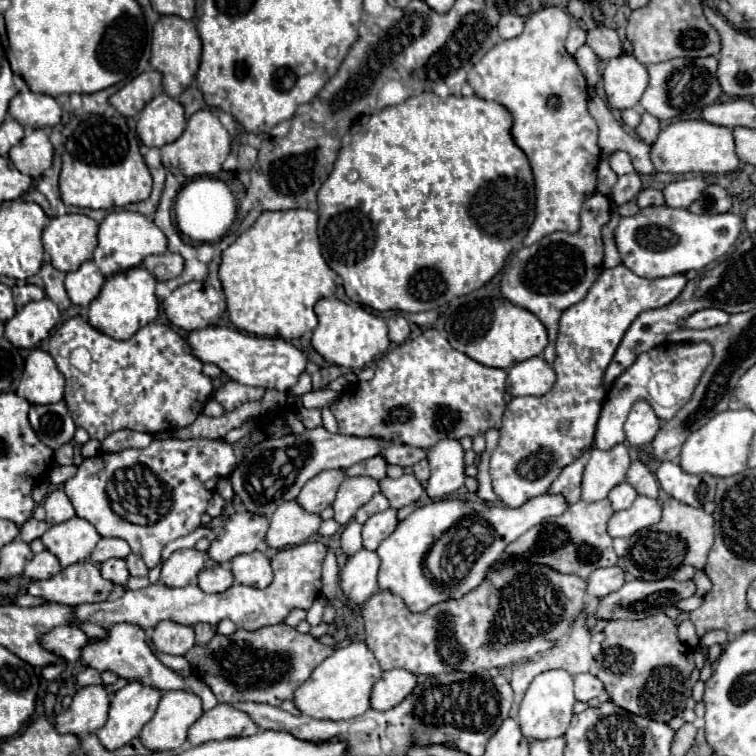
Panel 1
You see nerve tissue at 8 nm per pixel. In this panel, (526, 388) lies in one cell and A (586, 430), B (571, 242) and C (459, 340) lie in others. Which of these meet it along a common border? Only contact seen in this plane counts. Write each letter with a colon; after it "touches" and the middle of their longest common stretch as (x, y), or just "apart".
A: touches (544, 393)
B: touches (546, 361)
C: touches (524, 359)

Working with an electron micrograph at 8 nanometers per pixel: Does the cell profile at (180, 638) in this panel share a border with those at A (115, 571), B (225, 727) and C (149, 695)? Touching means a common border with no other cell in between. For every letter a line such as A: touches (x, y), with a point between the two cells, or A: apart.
A: apart
B: apart
C: apart

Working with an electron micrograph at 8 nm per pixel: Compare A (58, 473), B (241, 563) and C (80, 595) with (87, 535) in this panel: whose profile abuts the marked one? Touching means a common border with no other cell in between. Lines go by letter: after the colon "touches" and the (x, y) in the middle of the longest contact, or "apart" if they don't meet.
A: apart
B: apart
C: touches (75, 563)

